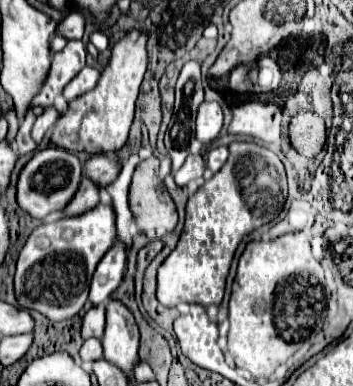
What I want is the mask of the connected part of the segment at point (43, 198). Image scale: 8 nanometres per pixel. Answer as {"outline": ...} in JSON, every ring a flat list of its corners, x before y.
{"outline":[[48,147,48,149,36,151,18,175,16,201,28,215,36,219,44,219,54,211,62,211,62,205,66,205,66,201,74,197,74,191,80,185,80,179,82,179,82,163,74,153,60,147]]}

